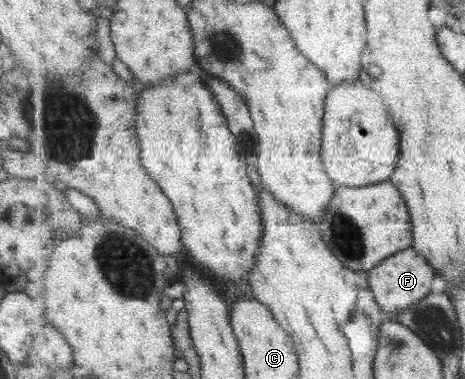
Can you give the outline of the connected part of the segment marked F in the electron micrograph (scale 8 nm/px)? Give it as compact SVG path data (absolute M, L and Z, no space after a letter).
M412 246L380 261L374 269L369 270L368 274L375 299L383 307L388 319L395 320L401 312L420 302L432 292L432 280L436 277L436 270L428 259Z

